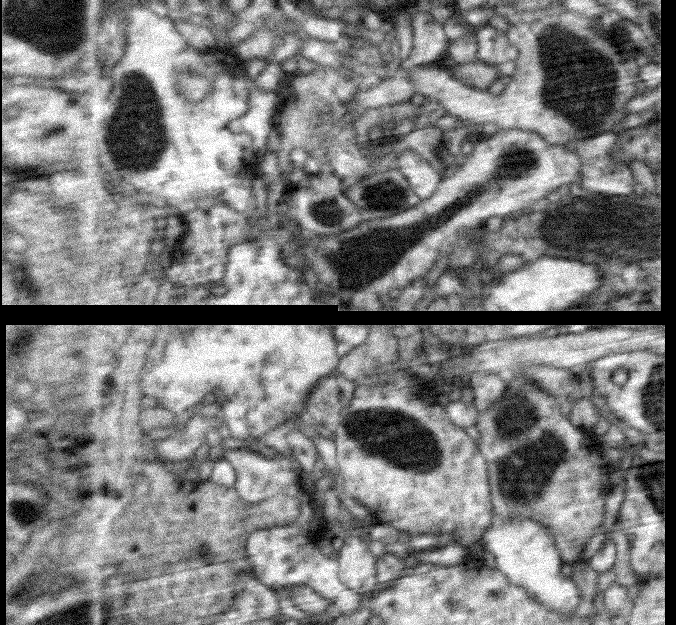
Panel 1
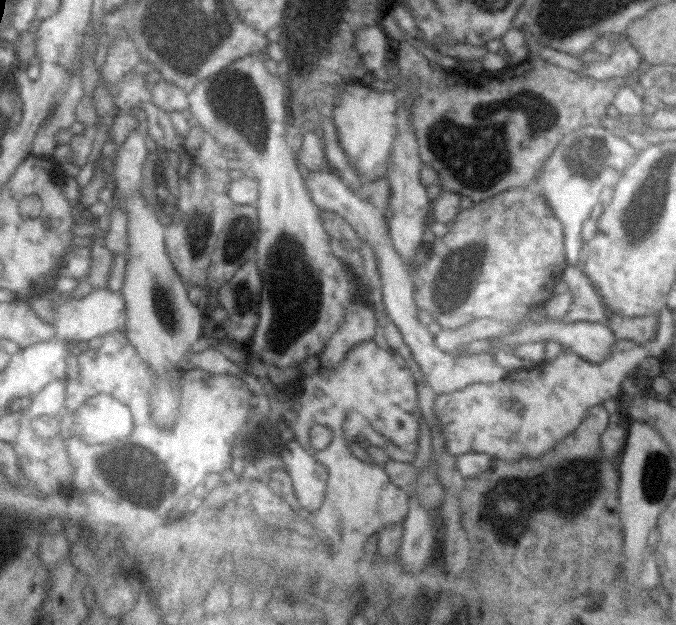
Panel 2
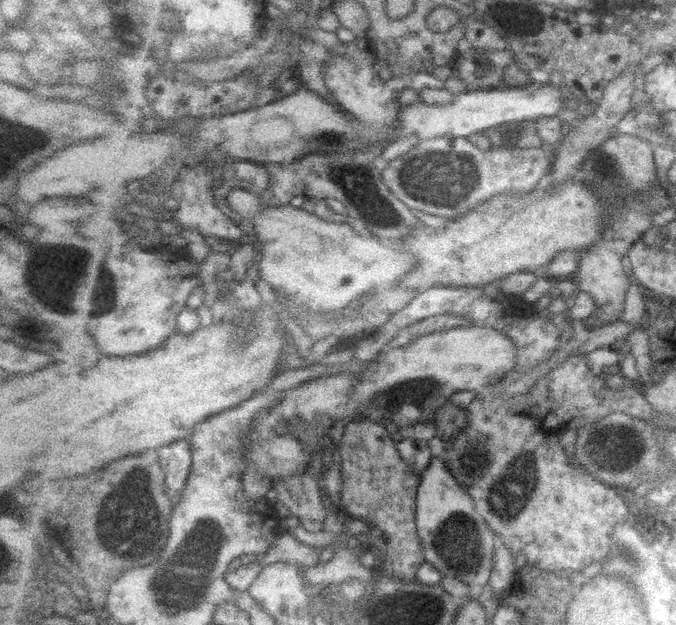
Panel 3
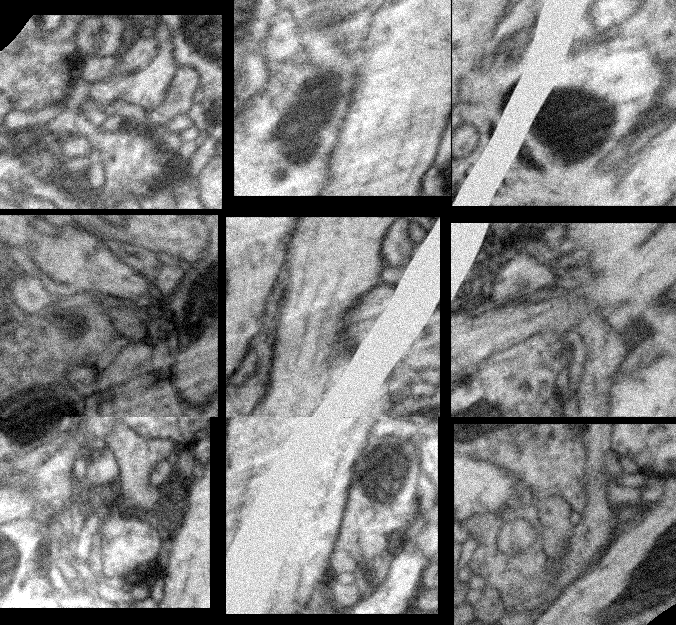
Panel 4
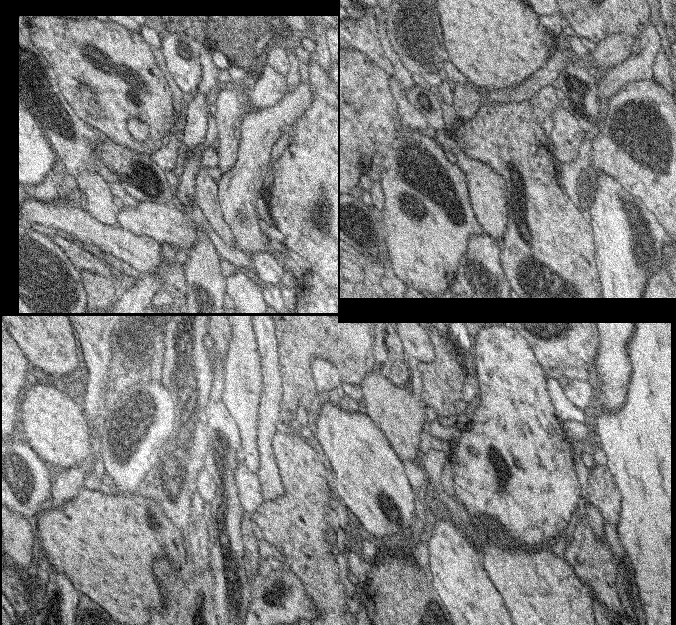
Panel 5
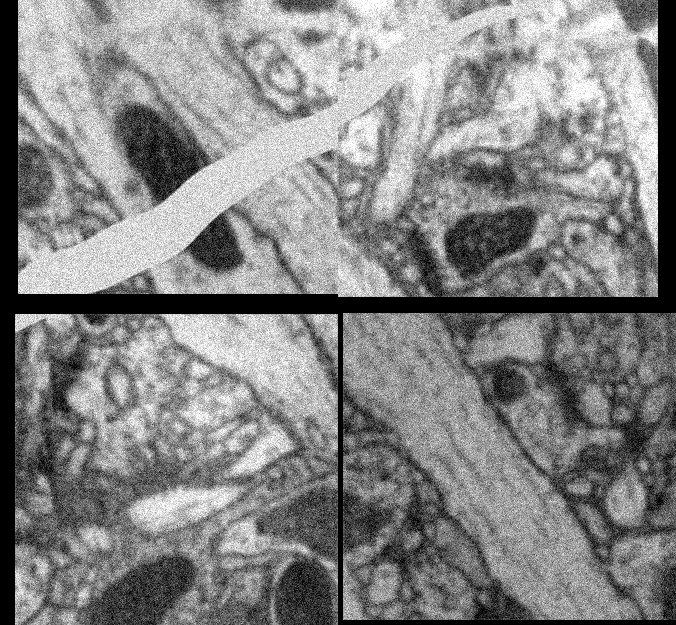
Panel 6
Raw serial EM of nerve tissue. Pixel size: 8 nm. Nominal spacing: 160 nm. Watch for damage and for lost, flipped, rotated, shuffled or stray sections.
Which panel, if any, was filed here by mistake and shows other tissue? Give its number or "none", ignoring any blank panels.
5

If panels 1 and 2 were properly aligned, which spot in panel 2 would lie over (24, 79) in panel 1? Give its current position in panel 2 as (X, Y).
(55, 578)

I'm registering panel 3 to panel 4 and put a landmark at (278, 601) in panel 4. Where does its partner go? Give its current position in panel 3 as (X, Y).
(605, 182)

